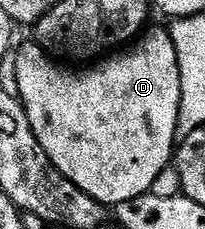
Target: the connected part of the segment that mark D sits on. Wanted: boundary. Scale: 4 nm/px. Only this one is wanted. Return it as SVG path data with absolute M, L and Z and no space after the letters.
M149 28L131 47L105 56L103 60L91 67L69 67L67 64L53 59L35 43L20 45L17 48L17 79L18 91L20 92L18 100L30 119L30 127L34 131L42 151L46 151L46 155L52 160L54 167L58 171L62 171L62 175L66 175L66 179L70 179L70 183L74 183L79 189L86 191L86 195L90 195L105 207L115 207L120 203L126 203L127 200L133 200L135 197L147 194L152 188L155 177L173 160L174 150L178 145L176 128L178 127L178 111L180 110L180 96L182 95L180 72L178 71L178 51L174 51L174 39L167 28L151 29Z

